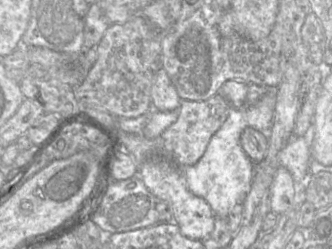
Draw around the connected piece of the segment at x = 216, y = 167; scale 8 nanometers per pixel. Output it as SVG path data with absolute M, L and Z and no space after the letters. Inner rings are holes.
M249 83L246 105L231 108L227 119L211 137L205 153L196 164L179 168L183 169L189 191L203 198L216 216L227 217L236 204L243 204L250 191L255 163L244 152L240 136L247 127L262 133L271 131L276 104L274 89Z

